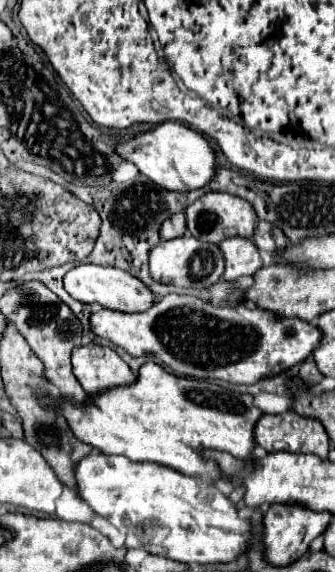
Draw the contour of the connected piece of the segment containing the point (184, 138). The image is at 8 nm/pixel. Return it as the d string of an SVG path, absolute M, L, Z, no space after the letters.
M163 122L153 130L131 138L117 150L125 160L133 160L141 174L171 192L191 192L207 186L217 176L215 152L209 142L193 128L179 122Z

